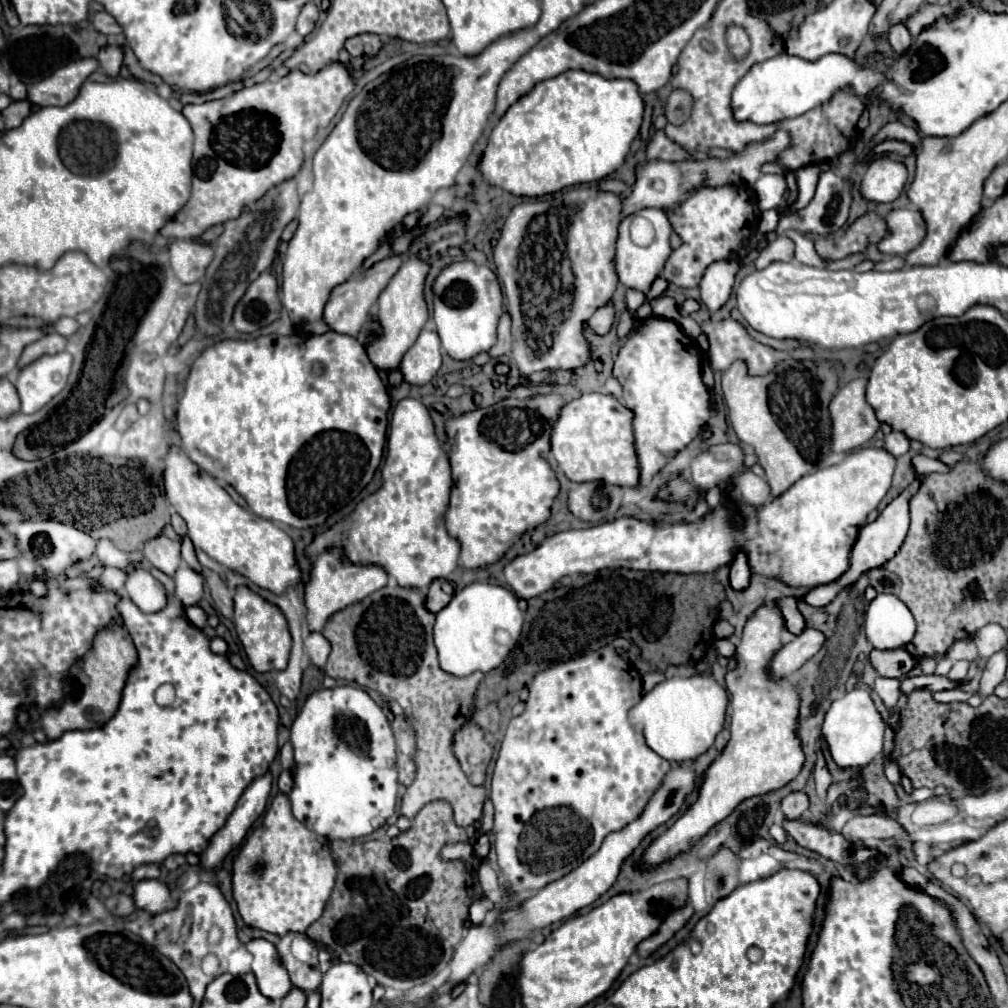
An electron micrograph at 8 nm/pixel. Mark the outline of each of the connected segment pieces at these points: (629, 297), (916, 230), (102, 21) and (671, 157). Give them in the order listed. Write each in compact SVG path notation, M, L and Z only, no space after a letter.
M628 289L626 291L626 305L628 305L628 309L636 311L644 301L646 301L646 295L642 291L636 291L636 289Z
M892 209L886 215L886 225L890 235L878 241L878 251L884 255L906 257L926 235L926 223L914 209Z
M94 11L94 13L90 13L90 21L92 21L94 31L104 33L104 35L118 35L122 31L118 27L118 23L114 21L114 17L110 13L106 13L106 11Z
M658 129L652 133L650 137L650 143L646 147L646 161L654 161L654 159L660 159L660 161L688 161L692 159L692 155L680 147L678 143L674 143L672 139L666 137L664 129Z

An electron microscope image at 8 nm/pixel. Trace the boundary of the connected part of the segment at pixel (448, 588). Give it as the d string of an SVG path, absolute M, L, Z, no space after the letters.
M436 579L430 585L428 599L426 599L426 609L432 611L432 613L438 613L440 609L444 609L450 603L452 597L454 597L454 585L446 579Z

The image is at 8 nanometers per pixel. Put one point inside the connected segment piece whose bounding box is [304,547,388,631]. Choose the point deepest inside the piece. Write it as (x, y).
(334, 584)

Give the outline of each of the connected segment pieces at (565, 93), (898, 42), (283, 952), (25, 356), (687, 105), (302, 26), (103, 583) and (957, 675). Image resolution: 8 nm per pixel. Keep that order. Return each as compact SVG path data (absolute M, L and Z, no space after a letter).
M570 69L536 83L528 95L520 97L520 101L506 111L506 115L492 129L478 169L490 185L526 197L540 197L570 185L600 181L622 167L630 145L640 131L642 119L644 101L632 79L606 79L598 73Z
M896 23L888 31L888 41L890 41L890 45L892 45L892 49L896 53L902 53L902 51L906 51L910 47L912 37L910 37L910 33L908 33L908 29L906 29L904 23Z
M289 932L280 937L280 943L276 945L278 953L280 953L280 961L282 965L286 967L286 971L290 973L290 979L292 979L292 985L302 989L302 991L314 991L320 987L320 981L322 981L322 973L318 969L318 959L310 959L306 963L302 963L301 960L296 959L292 953L290 953L290 941L298 935L305 935L304 933Z
M54 331L54 333L48 333L48 335L44 335L42 339L30 343L30 345L24 349L18 367L24 367L26 363L32 363L34 359L38 359L38 355L60 353L60 351L66 349L66 343L68 343L68 339L66 339L64 335L60 335L60 333L56 333L56 331Z
M674 89L668 99L666 99L666 105L664 105L664 111L666 111L666 117L670 123L678 125L678 123L684 123L690 113L692 113L692 99L690 95L686 95L686 91L678 91Z
M308 3L302 7L300 15L298 15L298 21L296 21L296 33L306 37L308 33L312 33L316 21L320 17L320 9L314 5L314 3Z
M134 565L126 567L126 569L114 569L114 567L106 567L104 573L98 577L100 587L106 587L110 591L122 591L124 587L124 579L126 579L126 571L132 571Z
M956 661L954 663L954 667L952 667L952 671L948 673L948 679L964 679L966 677L966 673L968 673L968 669L970 669L970 661Z

